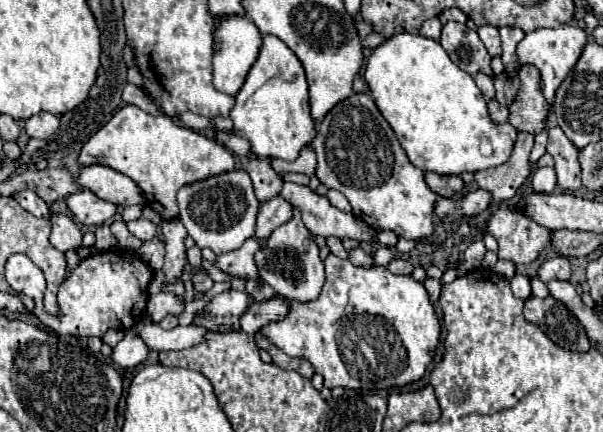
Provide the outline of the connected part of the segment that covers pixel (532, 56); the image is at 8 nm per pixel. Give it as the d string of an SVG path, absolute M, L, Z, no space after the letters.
M559 25L559 27L543 27L543 29L535 29L531 33L527 33L523 37L523 41L517 45L517 61L519 63L531 63L539 69L541 73L541 91L543 97L547 101L547 105L553 105L555 99L555 91L559 89L559 85L563 83L563 79L567 77L567 73L571 73L571 69L575 67L583 45L587 43L587 33L575 25Z

